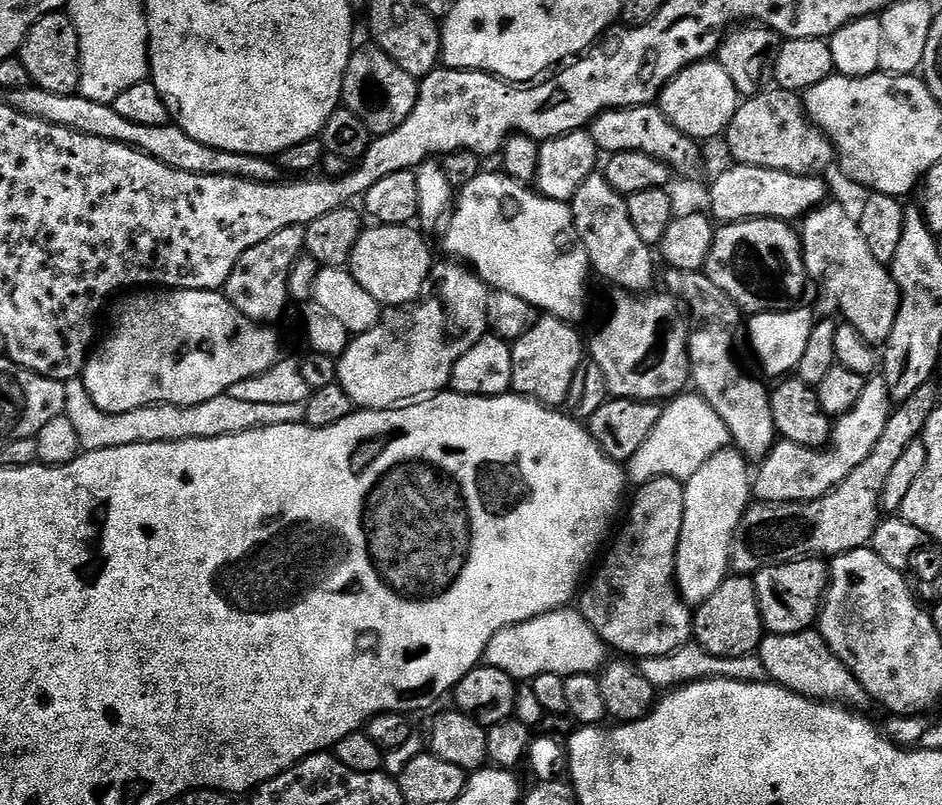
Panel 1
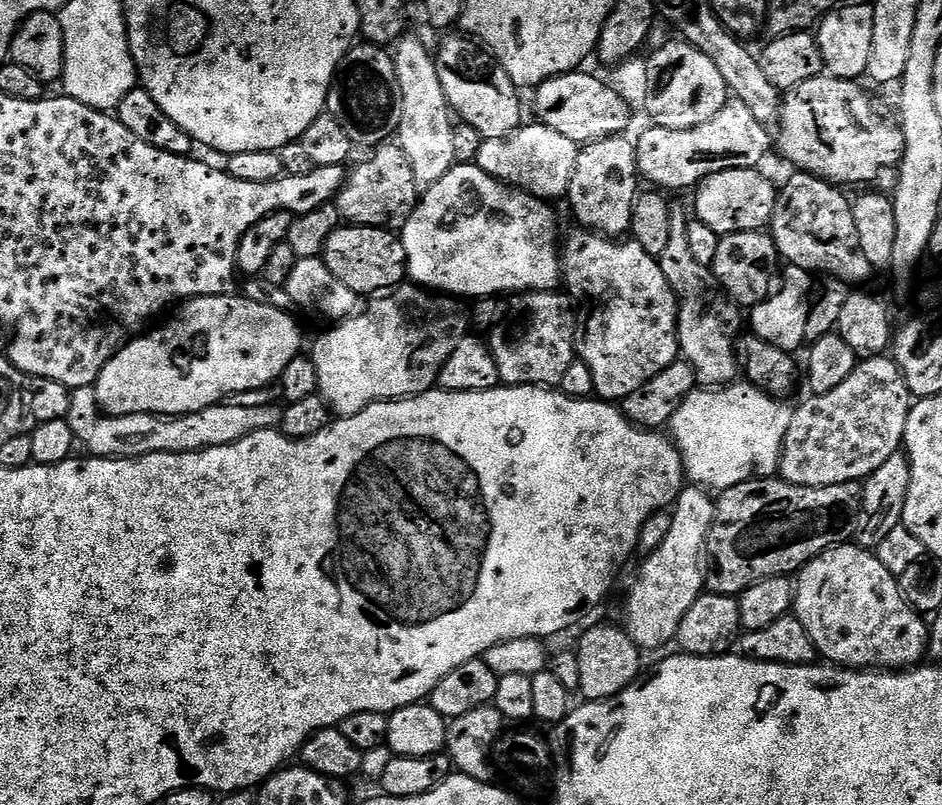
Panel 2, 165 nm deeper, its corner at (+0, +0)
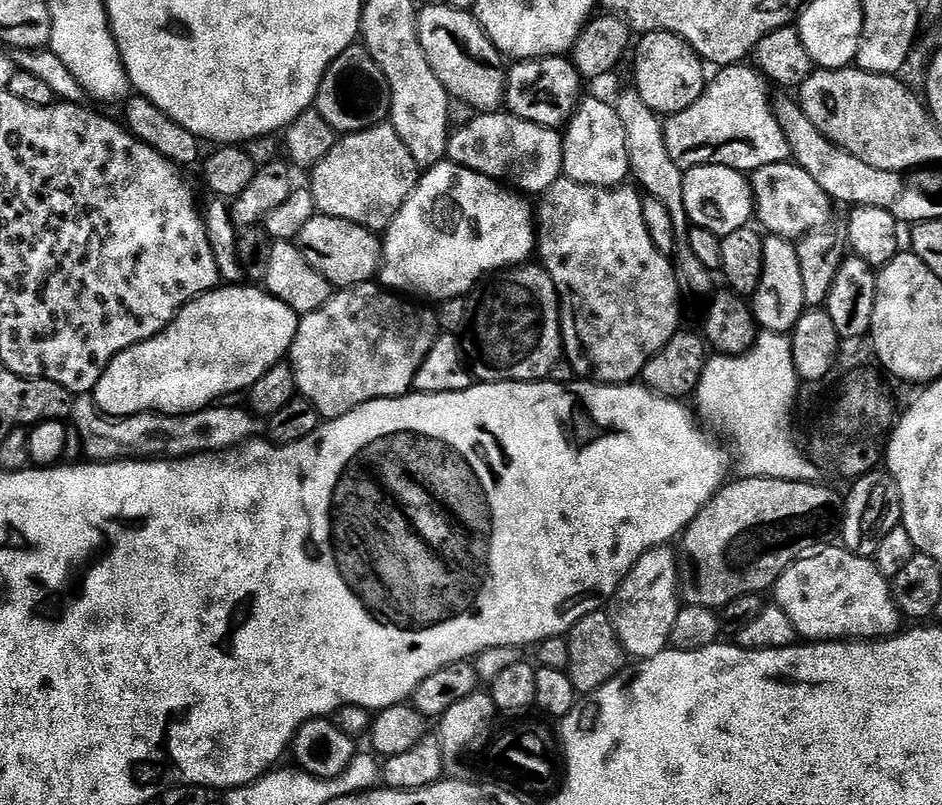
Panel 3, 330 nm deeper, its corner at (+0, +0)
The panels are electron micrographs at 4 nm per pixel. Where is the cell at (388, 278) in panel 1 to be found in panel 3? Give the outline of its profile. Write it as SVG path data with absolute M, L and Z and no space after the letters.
M319 214L312 216L310 222L302 226L294 243L305 263L336 290L359 289L359 284L366 283L371 276L373 279L379 273L382 263L382 244L377 233L338 218Z

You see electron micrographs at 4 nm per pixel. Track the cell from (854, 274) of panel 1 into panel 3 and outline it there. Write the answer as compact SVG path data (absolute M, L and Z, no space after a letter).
M795 162L771 164L754 170L750 173L750 187L754 197L754 216L757 221L760 219L759 227L765 233L783 236L785 240L796 242L807 232L823 229L827 225L824 223L828 220L830 207L828 196L822 190L822 186L818 186L818 182L814 182L814 178L810 178L810 174L806 174L806 170L799 168Z

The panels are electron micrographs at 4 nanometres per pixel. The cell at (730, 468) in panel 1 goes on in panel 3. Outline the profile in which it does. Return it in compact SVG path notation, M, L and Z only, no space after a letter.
M668 546L655 548L632 567L611 601L612 626L616 637L620 639L621 648L629 657L637 656L637 661L640 662L665 651L672 638L674 618L678 618L681 609L682 602L678 597L677 553Z

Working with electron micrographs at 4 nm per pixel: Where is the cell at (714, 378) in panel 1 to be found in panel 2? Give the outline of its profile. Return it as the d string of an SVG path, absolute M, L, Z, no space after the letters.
M679 206L673 207L670 242L658 257L660 269L662 274L666 274L666 282L670 282L670 286L676 291L678 301L676 333L680 343L680 356L694 370L697 385L725 386L733 383L738 376L736 364L738 365L738 337L741 335L742 309L725 292L711 268L694 262L686 239L688 222L689 217L684 216L683 210Z

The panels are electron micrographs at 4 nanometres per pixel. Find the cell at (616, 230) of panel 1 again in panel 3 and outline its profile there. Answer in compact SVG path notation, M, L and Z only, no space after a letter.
M585 95L577 103L572 119L568 121L562 132L564 141L564 170L567 179L579 184L589 184L595 188L618 188L629 179L630 158L626 150L626 130L622 130L622 122L618 118L615 107L596 96Z

